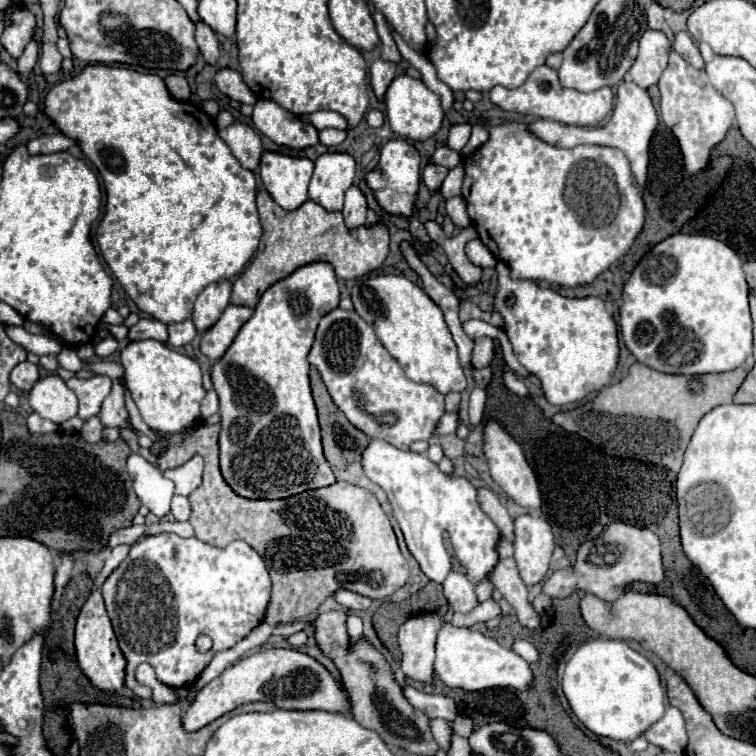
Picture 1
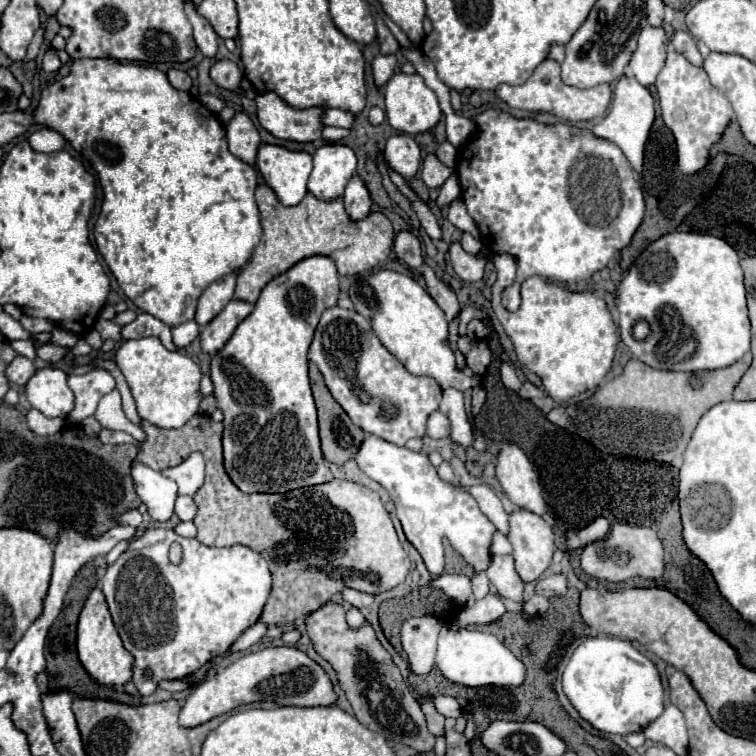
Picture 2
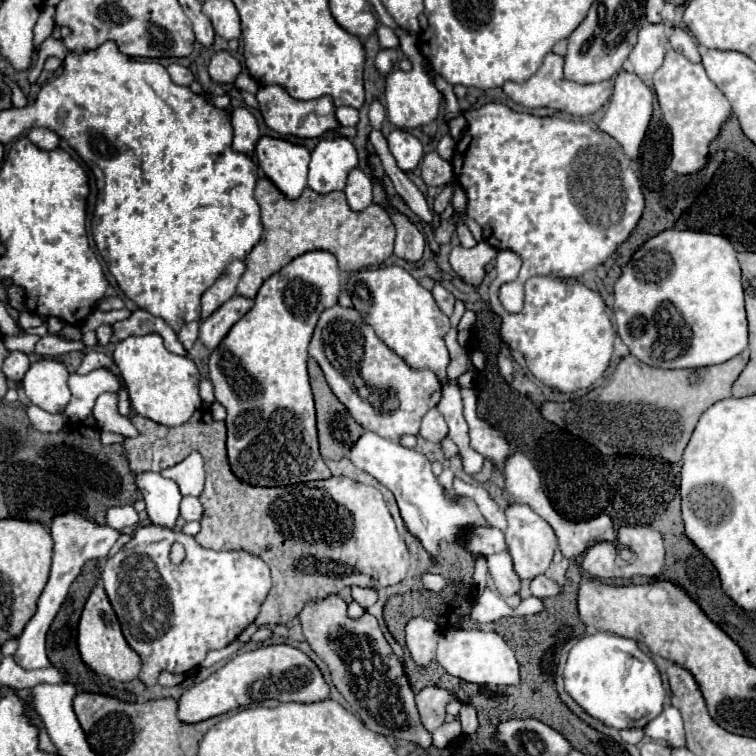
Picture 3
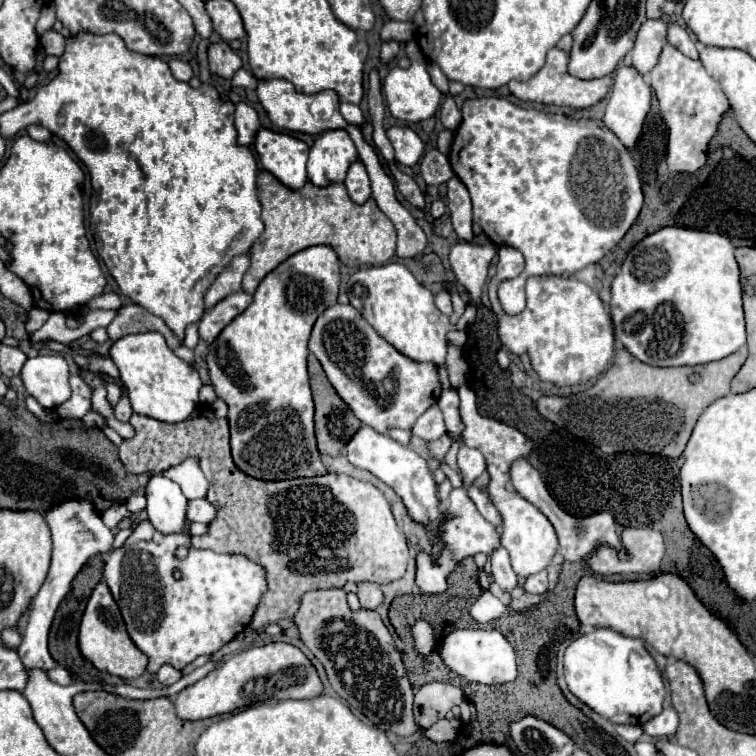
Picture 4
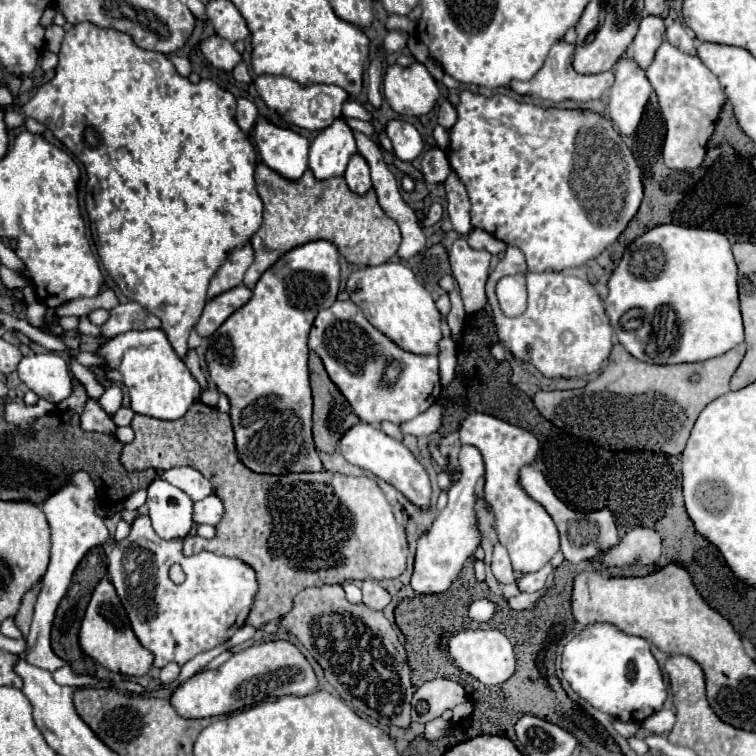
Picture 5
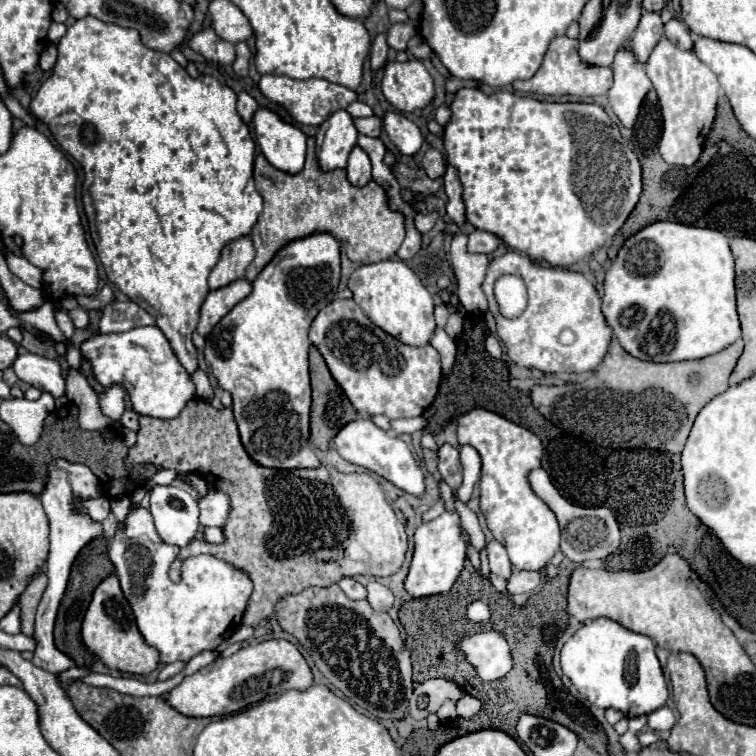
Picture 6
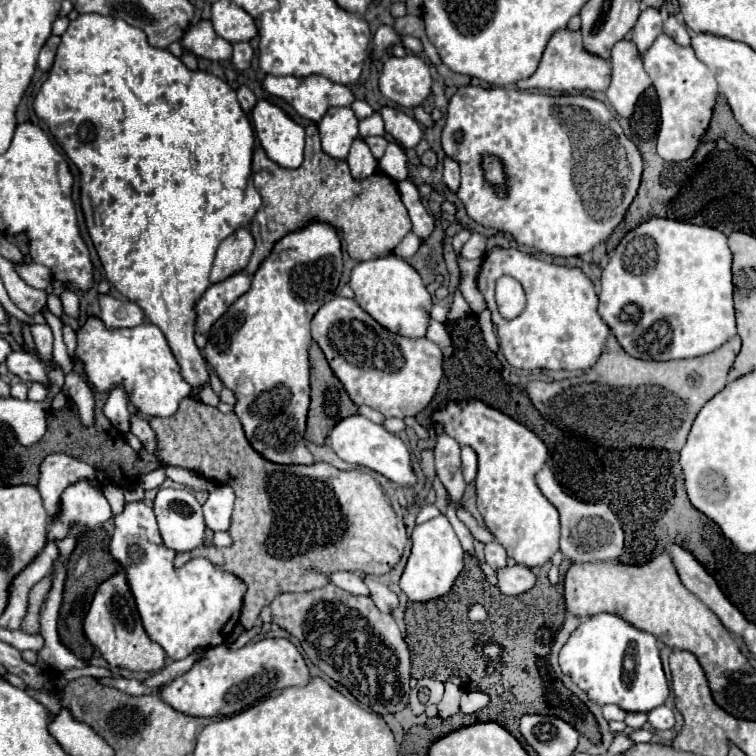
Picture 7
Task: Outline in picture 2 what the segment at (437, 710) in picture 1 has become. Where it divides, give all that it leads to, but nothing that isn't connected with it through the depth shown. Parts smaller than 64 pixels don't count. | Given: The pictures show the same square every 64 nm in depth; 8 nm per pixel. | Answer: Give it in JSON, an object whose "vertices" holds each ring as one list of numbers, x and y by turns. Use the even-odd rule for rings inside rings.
{"vertices":[[434,696,432,702,434,702,436,710,446,718,458,718,462,714,458,702,452,696]]}

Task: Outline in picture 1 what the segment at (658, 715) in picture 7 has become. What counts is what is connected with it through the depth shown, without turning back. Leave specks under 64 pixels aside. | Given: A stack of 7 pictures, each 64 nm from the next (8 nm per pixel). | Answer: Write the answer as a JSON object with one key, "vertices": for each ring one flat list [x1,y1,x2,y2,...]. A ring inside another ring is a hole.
{"vertices":[[668,708,662,720,658,720,648,732,644,734,646,740,666,752,684,752,686,748,686,728,684,716,680,716,678,708]]}

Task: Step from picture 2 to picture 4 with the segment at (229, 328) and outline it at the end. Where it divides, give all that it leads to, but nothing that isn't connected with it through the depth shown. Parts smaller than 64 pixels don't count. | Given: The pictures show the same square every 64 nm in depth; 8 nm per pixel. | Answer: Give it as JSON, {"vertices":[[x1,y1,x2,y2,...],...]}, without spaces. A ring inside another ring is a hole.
{"vertices":[[238,290,234,294,230,294,228,298,220,300,214,308,206,310,202,320,198,322,198,332,200,332,200,338,206,340,208,344,212,344,216,340,216,336,238,316,242,314,252,302,252,296]]}

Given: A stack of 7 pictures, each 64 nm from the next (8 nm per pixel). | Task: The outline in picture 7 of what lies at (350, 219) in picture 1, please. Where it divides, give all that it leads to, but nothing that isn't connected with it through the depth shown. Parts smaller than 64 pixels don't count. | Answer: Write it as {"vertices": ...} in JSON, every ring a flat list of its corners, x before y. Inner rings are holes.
{"vertices":[[356,138,352,148,350,148,350,154,348,154,348,166,350,166,350,174,352,178,356,180,362,180,362,178,368,178,376,172,376,158,372,156,370,148,366,146,366,142,362,138]]}

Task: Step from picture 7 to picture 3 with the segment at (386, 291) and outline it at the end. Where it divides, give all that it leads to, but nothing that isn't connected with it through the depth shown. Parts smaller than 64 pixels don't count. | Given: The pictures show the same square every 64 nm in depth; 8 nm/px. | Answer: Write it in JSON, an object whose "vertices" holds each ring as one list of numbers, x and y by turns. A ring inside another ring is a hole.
{"vertices":[[386,266,374,270,360,270,350,276,348,292,354,308,358,308,374,328,376,336,394,350,410,368,432,370,442,384,448,384,446,368,450,354,444,344,444,336,450,330,448,316,436,306,430,290,424,290,404,268]]}

